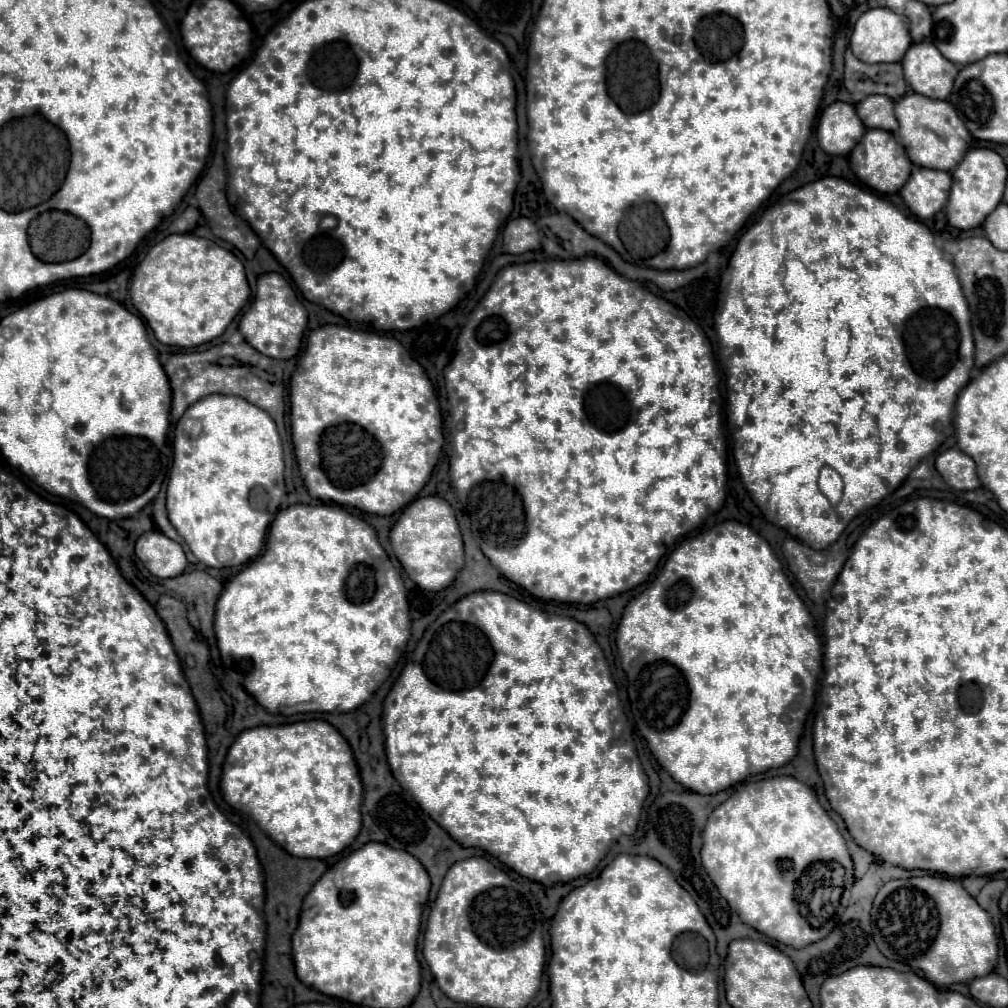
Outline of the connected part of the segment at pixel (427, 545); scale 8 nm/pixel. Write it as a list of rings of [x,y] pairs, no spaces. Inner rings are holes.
[[[439,495],[419,497],[407,505],[393,525],[391,547],[409,579],[425,591],[445,589],[463,567],[463,539],[453,507]]]

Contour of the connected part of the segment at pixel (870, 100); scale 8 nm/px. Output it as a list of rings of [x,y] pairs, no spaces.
[[[869,95],[861,103],[857,103],[859,119],[867,129],[887,129],[895,133],[899,129],[895,119],[893,99],[884,95]]]

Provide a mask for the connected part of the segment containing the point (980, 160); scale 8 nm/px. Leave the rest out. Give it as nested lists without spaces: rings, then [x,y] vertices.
[[[971,149],[951,175],[953,185],[947,201],[947,221],[957,229],[975,229],[1001,203],[1007,167],[999,153],[995,153],[993,149]]]

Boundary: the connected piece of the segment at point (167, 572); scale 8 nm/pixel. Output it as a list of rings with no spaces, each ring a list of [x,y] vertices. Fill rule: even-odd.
[[[161,531],[143,533],[137,539],[135,553],[143,561],[143,565],[149,569],[149,573],[161,579],[177,577],[187,567],[183,547],[177,541],[163,535]]]

